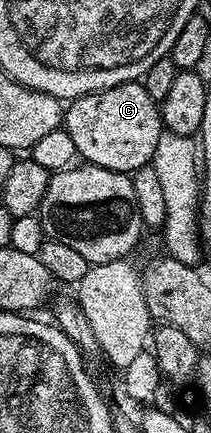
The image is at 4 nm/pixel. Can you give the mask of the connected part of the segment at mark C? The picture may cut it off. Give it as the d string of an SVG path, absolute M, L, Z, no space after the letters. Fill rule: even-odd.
M141 80L120 83L69 102L64 109L64 127L83 162L131 175L153 162L156 143L164 132L159 102L144 91Z

